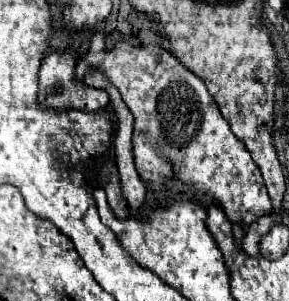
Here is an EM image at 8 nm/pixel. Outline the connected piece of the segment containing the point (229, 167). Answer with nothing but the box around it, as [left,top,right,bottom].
[76,44,272,244]

